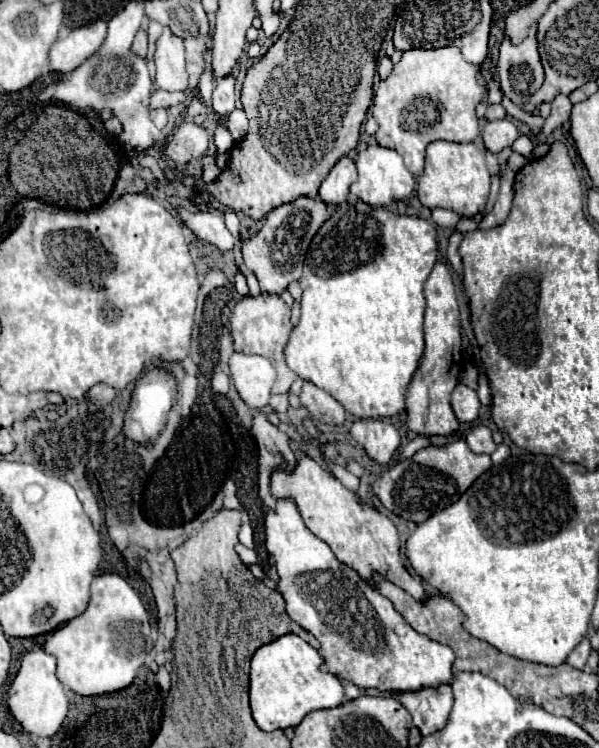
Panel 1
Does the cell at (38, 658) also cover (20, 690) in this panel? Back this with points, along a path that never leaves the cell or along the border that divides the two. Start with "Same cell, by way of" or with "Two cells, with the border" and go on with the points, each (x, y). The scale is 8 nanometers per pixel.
Same cell, by way of (31, 675)

